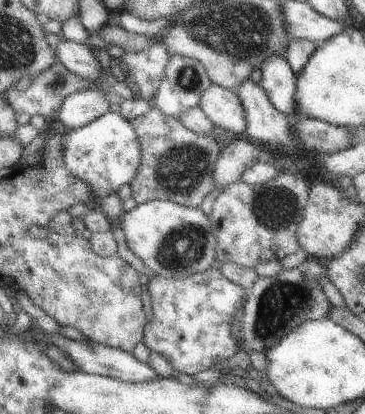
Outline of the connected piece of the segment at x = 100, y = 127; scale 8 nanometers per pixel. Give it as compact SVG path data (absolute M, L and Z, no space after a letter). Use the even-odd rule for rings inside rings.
M105 113L96 121L80 129L64 130L63 134L63 161L65 169L91 185L93 197L99 201L109 193L119 193L121 188L129 185L137 175L141 163L141 145L135 129L130 121L124 119L120 113Z

